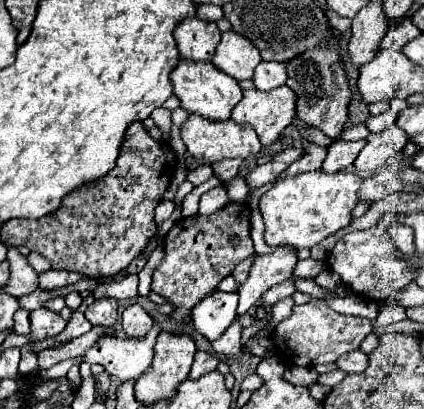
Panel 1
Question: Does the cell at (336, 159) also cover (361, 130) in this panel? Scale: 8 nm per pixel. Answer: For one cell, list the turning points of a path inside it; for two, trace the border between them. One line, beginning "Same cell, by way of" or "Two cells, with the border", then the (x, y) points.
Two cells, with the border (340, 139), (346, 141), (357, 141), (360, 139), (365, 140)

